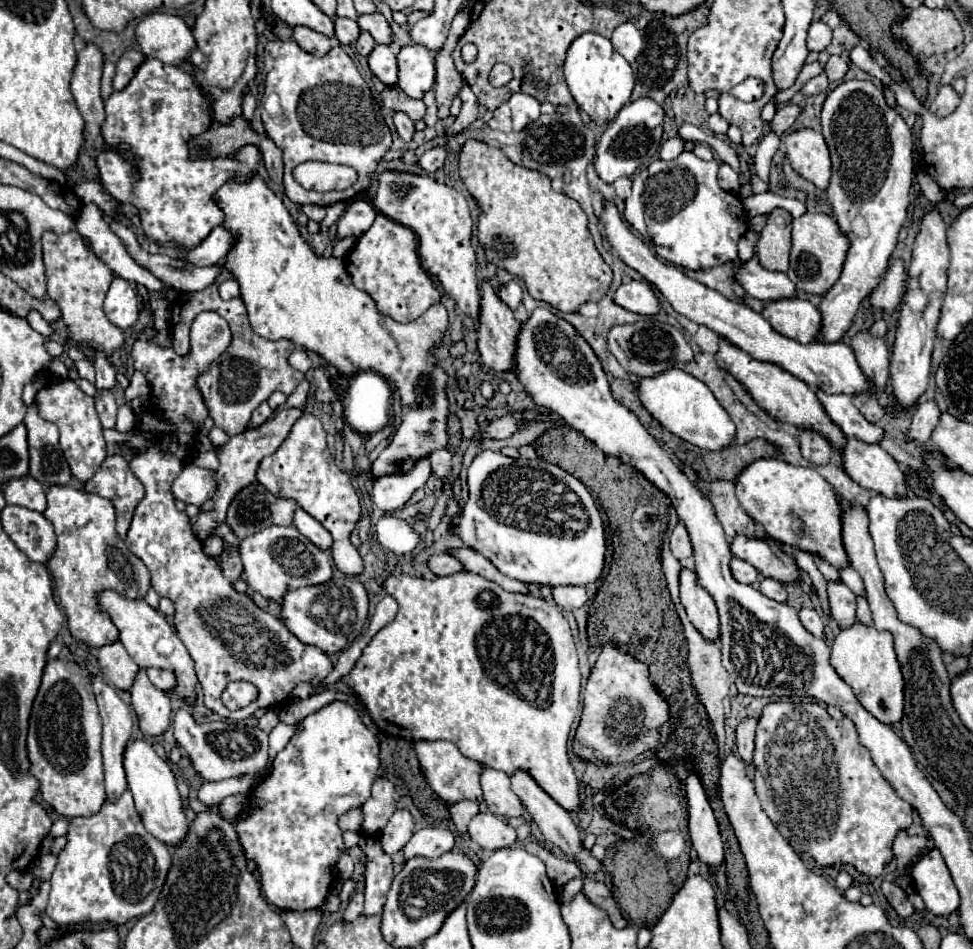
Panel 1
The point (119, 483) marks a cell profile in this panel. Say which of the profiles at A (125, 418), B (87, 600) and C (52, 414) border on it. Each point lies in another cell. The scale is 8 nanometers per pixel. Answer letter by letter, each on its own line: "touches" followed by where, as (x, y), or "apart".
A: apart
B: touches (112, 506)
C: touches (95, 472)

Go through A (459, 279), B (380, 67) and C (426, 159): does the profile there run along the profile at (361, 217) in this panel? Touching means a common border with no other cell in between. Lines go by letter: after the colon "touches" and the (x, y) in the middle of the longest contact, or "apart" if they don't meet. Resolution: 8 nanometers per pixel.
A: touches (373, 206)
B: apart
C: apart

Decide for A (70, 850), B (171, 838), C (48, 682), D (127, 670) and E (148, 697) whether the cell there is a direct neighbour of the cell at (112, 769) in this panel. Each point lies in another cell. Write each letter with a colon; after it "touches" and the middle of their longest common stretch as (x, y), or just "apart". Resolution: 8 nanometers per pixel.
A: touches (118, 797)
B: touches (122, 763)
C: touches (101, 735)
D: touches (107, 682)
E: touches (130, 707)

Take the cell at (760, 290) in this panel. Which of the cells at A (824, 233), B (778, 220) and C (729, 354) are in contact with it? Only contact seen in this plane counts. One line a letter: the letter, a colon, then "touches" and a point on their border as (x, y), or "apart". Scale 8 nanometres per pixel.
A: touches (791, 281)
B: touches (767, 268)
C: apart

